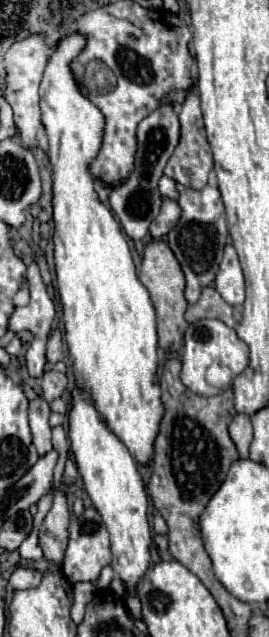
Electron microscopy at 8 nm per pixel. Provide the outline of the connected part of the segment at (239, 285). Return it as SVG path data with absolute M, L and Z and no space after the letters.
M231 245L225 247L223 261L219 265L217 277L215 277L215 289L221 293L221 297L229 305L241 305L245 301L245 283L243 283L243 271L237 259L237 253Z

